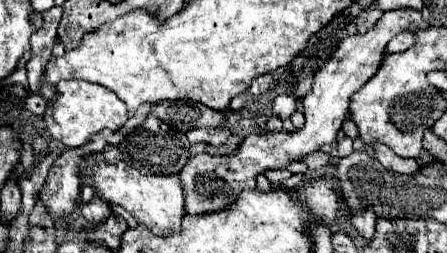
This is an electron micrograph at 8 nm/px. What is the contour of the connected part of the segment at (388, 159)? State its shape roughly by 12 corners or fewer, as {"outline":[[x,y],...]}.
{"outline":[[375,146],[375,156],[387,170],[413,176],[419,166],[387,146]]}

